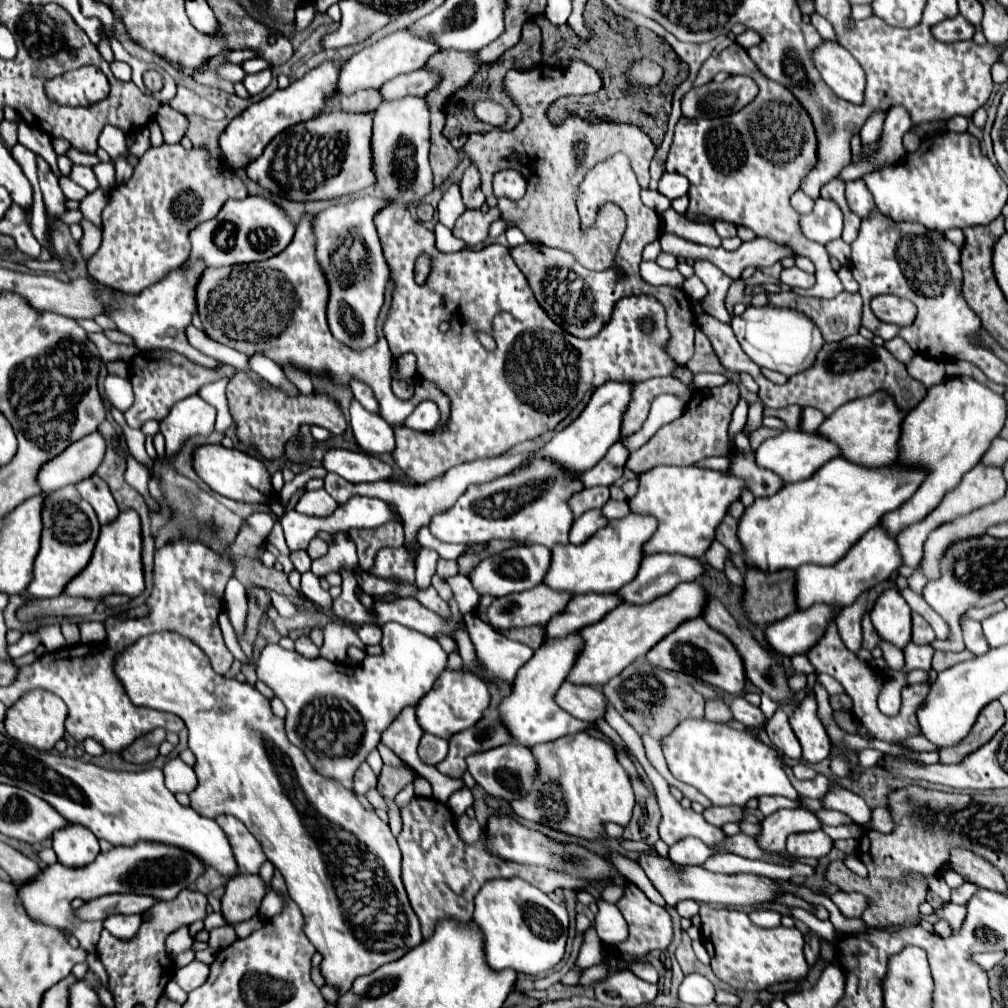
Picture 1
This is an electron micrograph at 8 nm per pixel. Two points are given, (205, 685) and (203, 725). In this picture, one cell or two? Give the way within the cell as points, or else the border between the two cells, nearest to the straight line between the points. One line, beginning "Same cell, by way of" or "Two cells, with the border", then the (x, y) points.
Same cell, by way of (191, 713)

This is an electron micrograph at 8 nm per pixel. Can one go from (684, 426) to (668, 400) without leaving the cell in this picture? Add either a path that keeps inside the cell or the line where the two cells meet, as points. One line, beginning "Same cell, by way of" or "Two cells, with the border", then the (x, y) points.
Two cells, with the border (629, 453), (635, 452), (646, 444), (662, 426), (679, 418), (684, 413), (685, 403)

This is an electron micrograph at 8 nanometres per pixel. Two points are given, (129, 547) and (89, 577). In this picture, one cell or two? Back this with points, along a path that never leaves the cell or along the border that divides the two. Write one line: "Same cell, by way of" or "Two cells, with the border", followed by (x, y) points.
Same cell, by way of (114, 576)

